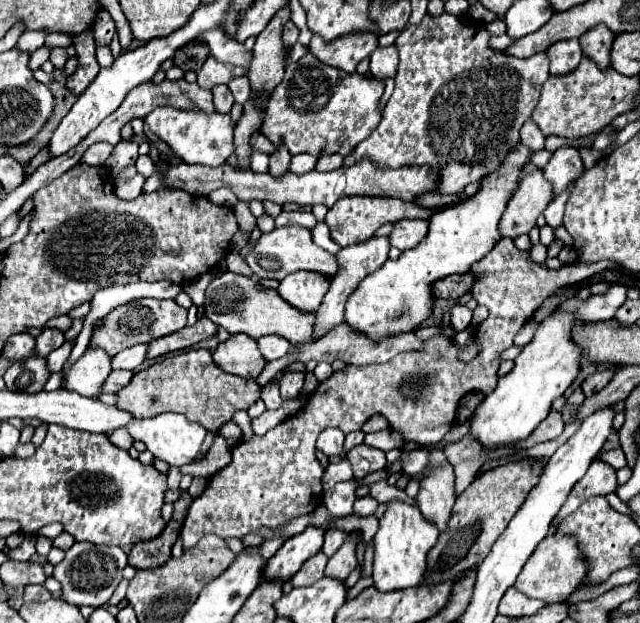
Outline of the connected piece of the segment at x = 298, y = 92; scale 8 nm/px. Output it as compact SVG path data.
M311 53L299 61L289 61L283 81L283 113L267 113L261 133L271 141L283 139L291 155L311 153L321 155L349 155L349 151L367 139L381 121L379 99L385 83L371 75L345 73L317 61Z

